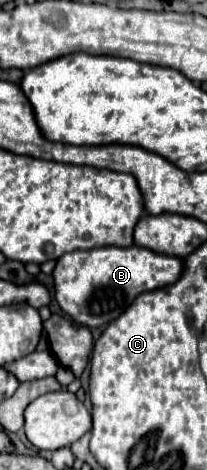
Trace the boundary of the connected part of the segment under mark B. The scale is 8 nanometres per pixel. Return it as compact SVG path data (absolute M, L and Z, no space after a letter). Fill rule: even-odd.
M99 247L89 251L71 251L57 259L53 269L53 287L59 307L83 327L101 327L119 317L131 301L145 291L161 289L179 279L183 261L179 257L159 255L145 247Z

